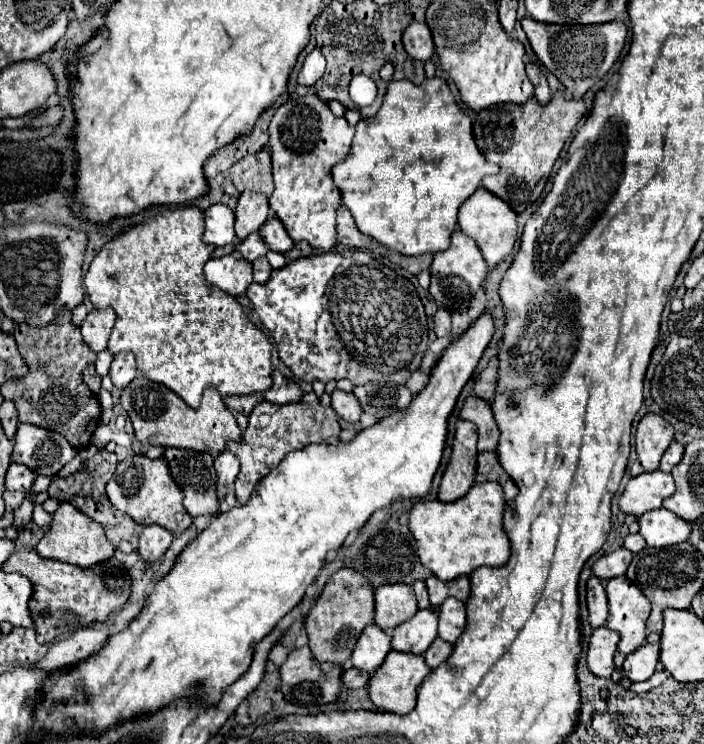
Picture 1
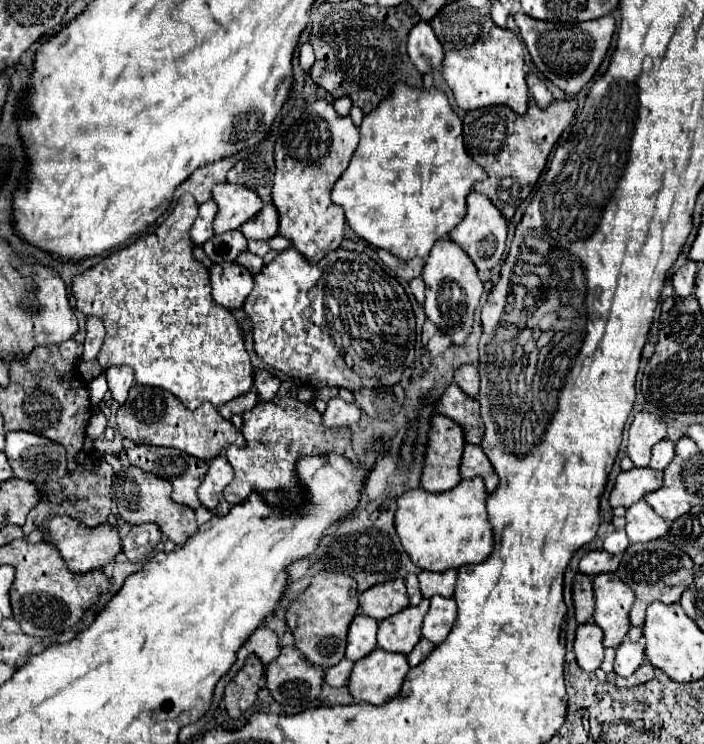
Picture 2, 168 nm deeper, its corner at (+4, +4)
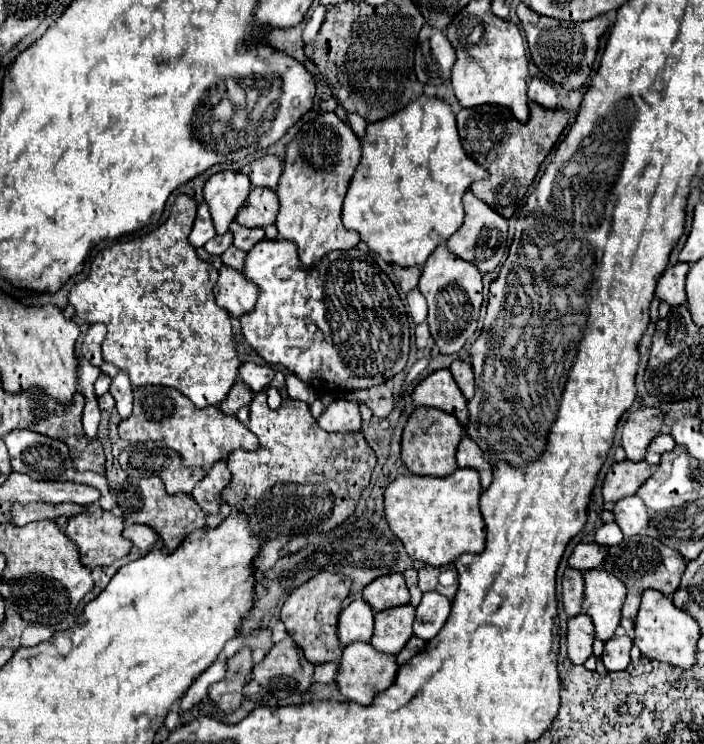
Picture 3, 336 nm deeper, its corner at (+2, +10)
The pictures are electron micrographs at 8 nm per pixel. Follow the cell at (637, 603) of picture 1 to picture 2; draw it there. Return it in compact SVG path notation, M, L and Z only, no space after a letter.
M614 572L594 576L592 586L596 596L592 618L604 632L604 646L618 648L630 630L628 608L632 608L634 600L632 590Z

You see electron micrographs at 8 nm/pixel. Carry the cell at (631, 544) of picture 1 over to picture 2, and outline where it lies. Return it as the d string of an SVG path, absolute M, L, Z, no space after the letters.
M614 530L610 536L606 536L602 548L604 548L606 552L610 552L610 554L620 554L620 552L624 552L624 548L626 548L628 544L630 544L630 542L628 542L628 538L626 538L626 532L624 532L624 530Z

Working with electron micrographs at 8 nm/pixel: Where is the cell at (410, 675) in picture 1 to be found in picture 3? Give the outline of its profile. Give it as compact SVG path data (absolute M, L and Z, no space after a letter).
M352 642L342 652L340 672L338 672L336 684L338 684L340 692L348 700L354 700L358 704L370 704L382 690L390 688L390 684L396 678L396 672L398 672L396 656L386 654L386 652L380 652L380 650L374 650L374 646L370 646L366 642Z

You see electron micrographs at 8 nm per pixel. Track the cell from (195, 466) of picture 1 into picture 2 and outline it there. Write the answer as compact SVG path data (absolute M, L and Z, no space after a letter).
M148 444L134 446L134 448L126 450L126 454L128 454L128 462L132 466L140 468L142 472L148 472L148 474L154 474L158 478L168 480L174 486L174 490L172 490L172 500L174 502L186 504L190 508L198 508L200 506L196 490L198 490L198 486L202 484L202 480L206 476L208 464L204 464L202 460L196 460L194 456L184 456L184 452L176 452L172 448L162 448L162 446L148 446Z

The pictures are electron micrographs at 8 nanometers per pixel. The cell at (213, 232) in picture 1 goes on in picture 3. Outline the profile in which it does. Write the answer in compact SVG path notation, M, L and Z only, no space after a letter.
M202 202L198 206L198 216L196 216L196 222L194 222L194 228L192 228L188 240L190 240L192 246L204 246L214 236L216 236L216 232L214 232L214 226L212 226L210 208L206 206L206 202Z

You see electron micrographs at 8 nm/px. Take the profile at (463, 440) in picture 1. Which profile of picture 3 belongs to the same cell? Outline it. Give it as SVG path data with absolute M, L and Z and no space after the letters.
M416 408L408 418L402 436L402 460L412 474L418 476L450 476L458 470L456 464L456 448L462 440L464 428L452 416L438 408Z

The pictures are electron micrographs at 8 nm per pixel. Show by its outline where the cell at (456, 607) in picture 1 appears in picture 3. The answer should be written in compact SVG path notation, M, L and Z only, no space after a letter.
M426 592L420 606L416 608L416 620L414 620L414 634L418 638L430 640L434 638L444 622L450 616L450 606L452 602L446 600L438 592Z

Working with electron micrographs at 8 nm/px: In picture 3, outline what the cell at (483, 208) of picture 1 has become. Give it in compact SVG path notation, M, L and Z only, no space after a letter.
M466 190L466 194L464 194L464 210L466 210L464 224L458 228L458 232L454 232L448 238L448 250L452 254L460 256L462 260L472 262L482 274L492 272L494 268L498 268L504 262L506 252L508 252L506 250L506 246L508 246L508 220L502 218L490 206L486 206L486 202L476 198L470 190Z

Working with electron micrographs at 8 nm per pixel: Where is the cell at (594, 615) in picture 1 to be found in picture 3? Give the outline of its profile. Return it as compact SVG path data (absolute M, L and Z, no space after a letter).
M568 568L562 578L562 600L564 600L564 610L568 616L578 616L582 612L582 572Z

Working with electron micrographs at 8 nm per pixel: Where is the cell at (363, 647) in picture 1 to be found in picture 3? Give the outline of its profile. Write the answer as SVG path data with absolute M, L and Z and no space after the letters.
M352 600L338 618L338 638L342 646L348 646L350 642L370 642L374 632L374 610L362 600Z

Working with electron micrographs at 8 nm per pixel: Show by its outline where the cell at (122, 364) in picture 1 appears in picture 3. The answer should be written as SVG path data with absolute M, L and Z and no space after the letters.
M118 370L110 384L110 392L116 400L116 410L122 418L128 418L132 412L132 382L126 374L126 370Z

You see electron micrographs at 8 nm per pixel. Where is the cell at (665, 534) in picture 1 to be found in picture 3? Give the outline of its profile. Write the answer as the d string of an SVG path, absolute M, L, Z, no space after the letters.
M638 496L618 500L614 506L614 516L626 538L642 534L648 526L648 508Z

